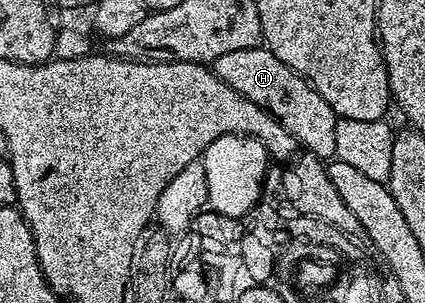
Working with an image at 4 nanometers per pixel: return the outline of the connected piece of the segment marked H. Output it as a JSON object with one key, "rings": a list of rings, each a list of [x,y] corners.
{"rings":[[[266,46],[221,54],[221,58],[214,62],[213,71],[221,82],[233,86],[237,94],[266,110],[294,138],[300,149],[308,148],[312,157],[323,162],[336,155],[339,117],[333,106],[317,94],[315,87],[304,76],[298,76],[292,68],[285,66],[285,62],[281,62],[281,58],[277,58],[277,54],[270,52]]]}

